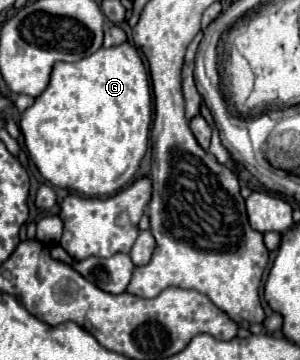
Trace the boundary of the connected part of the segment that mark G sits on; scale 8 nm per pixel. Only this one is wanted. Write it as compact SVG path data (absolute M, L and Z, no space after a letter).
M128 42L112 48L100 48L80 62L56 62L48 88L36 98L20 120L30 158L40 174L58 188L76 190L86 198L112 196L132 182L148 150L152 124L152 96L148 72L140 52Z

